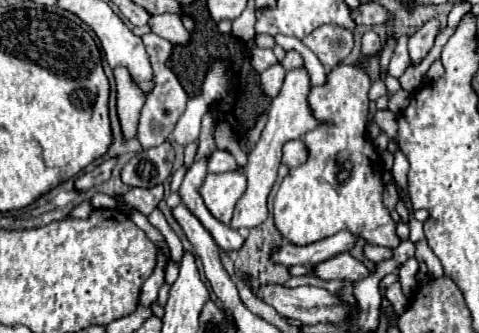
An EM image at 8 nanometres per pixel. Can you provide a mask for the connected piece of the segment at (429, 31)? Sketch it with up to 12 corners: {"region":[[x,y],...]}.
{"region":[[430,19],[408,41],[410,61],[428,55],[438,35],[438,21]]}

